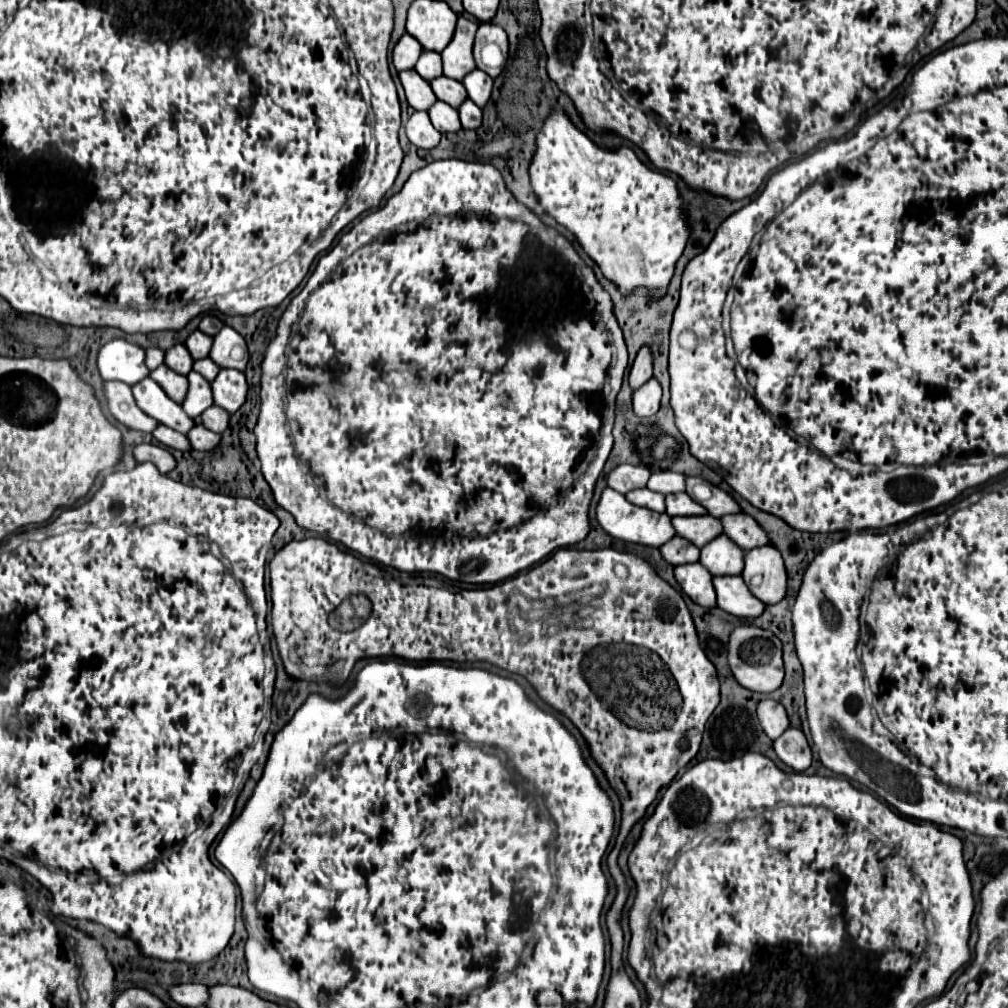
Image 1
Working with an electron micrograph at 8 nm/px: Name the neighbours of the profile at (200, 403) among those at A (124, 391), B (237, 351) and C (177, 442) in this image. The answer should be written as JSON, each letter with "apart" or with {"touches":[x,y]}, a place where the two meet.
{"A":"apart","B":"apart","C":"apart"}

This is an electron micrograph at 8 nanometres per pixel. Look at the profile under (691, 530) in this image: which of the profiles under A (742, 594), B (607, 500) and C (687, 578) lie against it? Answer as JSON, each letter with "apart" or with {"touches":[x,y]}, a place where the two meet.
{"A":"apart","B":{"touches":[672,525]},"C":"apart"}

